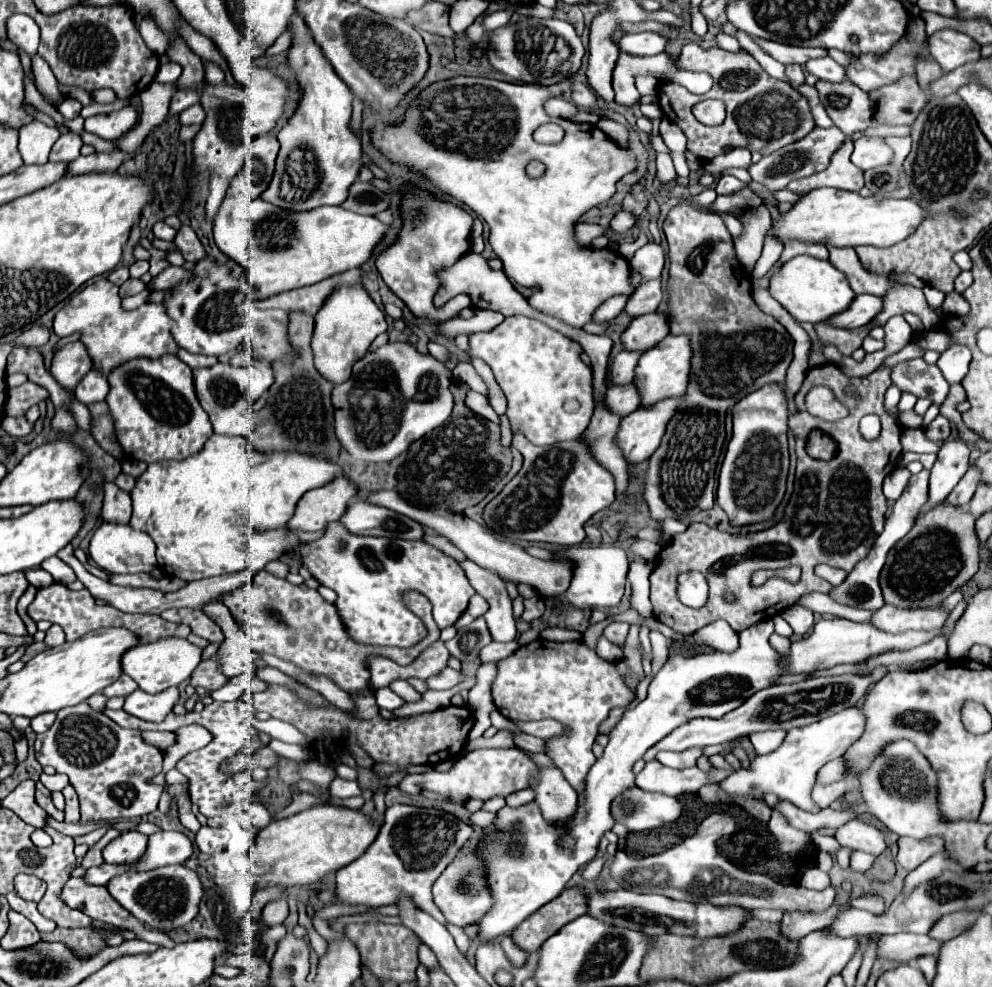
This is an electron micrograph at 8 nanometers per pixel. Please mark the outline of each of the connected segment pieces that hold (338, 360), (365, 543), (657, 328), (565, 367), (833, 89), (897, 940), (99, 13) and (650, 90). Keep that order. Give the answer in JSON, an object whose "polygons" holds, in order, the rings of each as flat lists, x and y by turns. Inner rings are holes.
{"polygons":[[[338,290,338,294,330,296,330,302,322,306,316,328,312,336,314,350,314,366,316,370,332,384,342,384,352,374,352,366,368,352,372,340,386,332,388,324,384,312,372,302,366,290]],[[332,522,320,540,304,544,298,552,314,578,336,590,338,600,334,606,338,616,348,636,360,644,410,648,426,636,422,621,402,601,408,590,420,592,430,600,434,620,440,628,454,624,474,596,474,588,466,580,458,562,424,540,362,538,346,534,338,522]],[[650,312,638,316,622,334,622,344,626,350,650,350,668,334,668,316,664,312]],[[510,316,490,332,476,332,470,336,468,358,482,358,494,372,504,396,508,398,506,416,512,422,512,430,526,432,526,438,536,446,548,446,564,440,578,438,590,424,594,412,592,400,592,370,582,362,582,348,570,338,564,338,546,324,528,316]],[[818,80,816,90,828,116,844,134,852,136,854,132,864,132,870,126,872,114,868,94,860,90,856,84,848,80,836,84]],[[894,934,882,936,878,940,878,956,896,960,896,962,912,962,920,956,938,956,944,942,932,940,922,934]],[[112,4,112,6,74,6,70,10,64,10,62,14,56,14,54,18,46,18,44,14,38,14,38,26,42,30,42,40,38,54,50,64,56,80,66,86,80,86,86,92,98,90,98,88,112,88,118,98,130,98,134,94,140,94,156,76,156,62,152,68,152,78,150,78,150,56,154,58,156,54,148,50,144,44,138,26,134,22,132,8,124,4]],[[636,76,636,88,642,96,646,94,656,94,658,90,658,80,652,76]]]}

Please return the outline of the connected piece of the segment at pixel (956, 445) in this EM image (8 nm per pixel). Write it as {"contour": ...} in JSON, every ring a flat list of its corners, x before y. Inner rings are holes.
{"contour":[[948,438,940,446,938,458,930,474,930,498,922,508,922,512,942,502,954,490,954,486,968,470,968,456,970,456,968,444,960,438]]}

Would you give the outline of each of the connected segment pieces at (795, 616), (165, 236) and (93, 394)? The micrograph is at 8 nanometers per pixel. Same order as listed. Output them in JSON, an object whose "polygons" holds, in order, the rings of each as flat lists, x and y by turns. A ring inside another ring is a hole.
{"polygons":[[[790,606,786,608,786,622,794,628,796,636,806,636,814,626,814,614,808,608,802,606]],[[164,221,156,222,154,228,152,228,154,236,160,238,160,240,165,240,172,242,176,236,177,231,171,226,167,225]],[[90,370,76,386,74,390,76,398,82,404,90,404,90,402,102,402,108,394,108,382,106,378,98,372,98,370]]]}

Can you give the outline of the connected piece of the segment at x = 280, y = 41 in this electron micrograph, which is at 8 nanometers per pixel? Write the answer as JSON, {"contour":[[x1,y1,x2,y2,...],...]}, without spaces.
{"contour":[[288,26,286,30,283,32,283,34,277,38,274,44,267,49,265,56,274,56,283,51,286,51,291,45,291,40,292,33]]}

